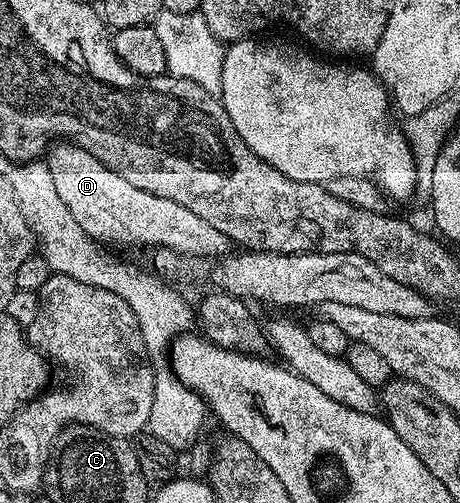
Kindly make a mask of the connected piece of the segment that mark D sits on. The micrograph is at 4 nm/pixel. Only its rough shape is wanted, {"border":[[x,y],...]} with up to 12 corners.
{"border":[[67,141],[46,152],[54,189],[93,241],[229,254],[178,201],[130,185]]}

